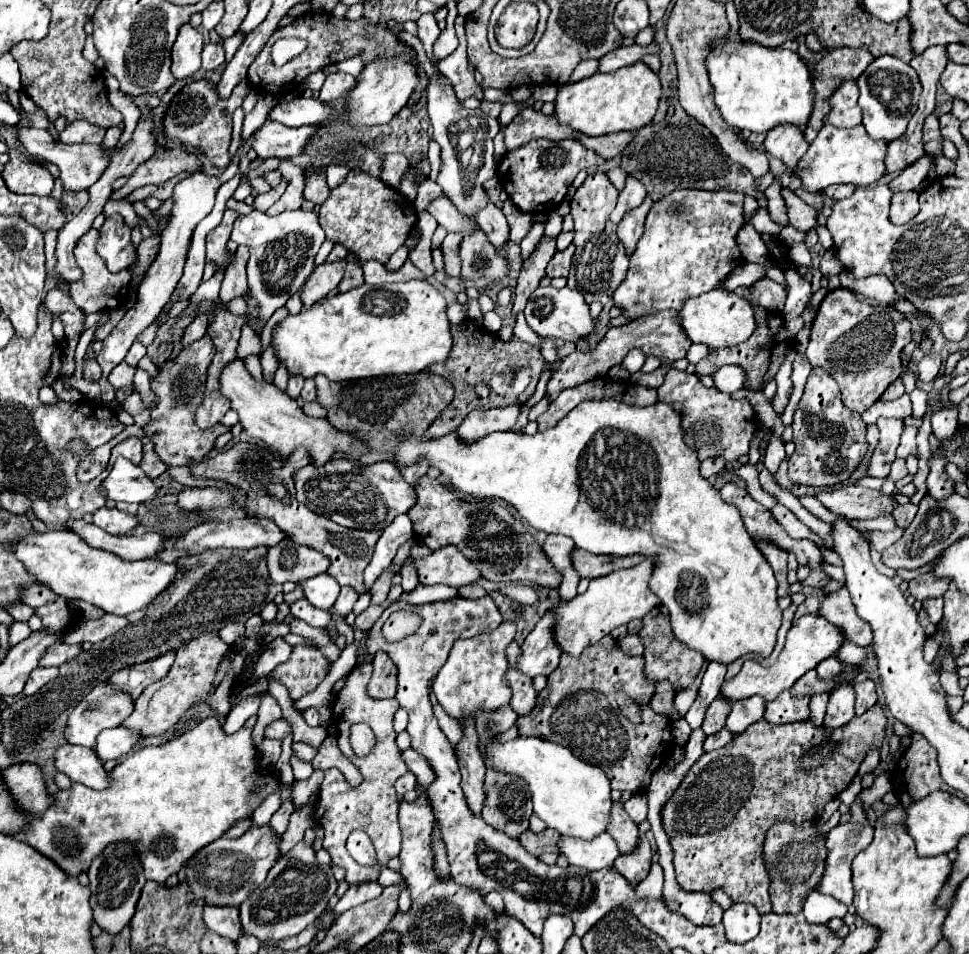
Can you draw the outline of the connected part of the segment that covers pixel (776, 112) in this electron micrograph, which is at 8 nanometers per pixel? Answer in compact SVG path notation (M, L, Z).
M726 38L710 50L706 68L714 88L714 104L728 126L764 134L784 122L806 126L816 94L810 68L796 52Z

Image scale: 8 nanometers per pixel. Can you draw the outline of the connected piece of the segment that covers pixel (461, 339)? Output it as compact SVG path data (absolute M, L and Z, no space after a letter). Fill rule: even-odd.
M466 318L460 324L450 326L452 332L452 350L448 358L440 364L432 364L432 374L440 374L452 382L456 396L446 406L446 410L432 422L424 438L442 438L456 430L462 418L476 408L504 408L512 404L524 404L536 390L540 374L550 368L542 358L540 350L512 336L510 342L500 340L496 334L490 334L484 324Z

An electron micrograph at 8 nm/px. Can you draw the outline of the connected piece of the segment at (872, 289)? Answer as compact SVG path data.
M850 270L840 272L840 282L844 288L852 288L856 294L862 294L866 298L892 304L896 298L900 298L892 286L892 282L884 274L874 274L868 278L856 278Z

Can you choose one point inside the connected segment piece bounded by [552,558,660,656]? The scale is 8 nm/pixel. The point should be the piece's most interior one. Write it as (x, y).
(613, 600)

